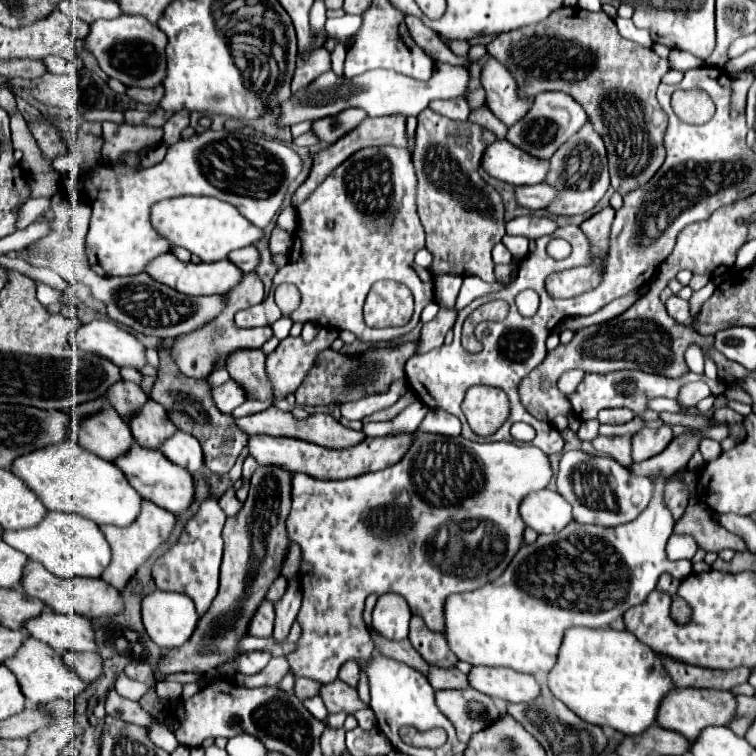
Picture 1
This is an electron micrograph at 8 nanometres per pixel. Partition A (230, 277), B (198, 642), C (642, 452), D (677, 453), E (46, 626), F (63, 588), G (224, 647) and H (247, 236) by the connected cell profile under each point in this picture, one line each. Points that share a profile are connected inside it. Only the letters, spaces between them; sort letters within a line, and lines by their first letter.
A
B G
C
D
E
F
H

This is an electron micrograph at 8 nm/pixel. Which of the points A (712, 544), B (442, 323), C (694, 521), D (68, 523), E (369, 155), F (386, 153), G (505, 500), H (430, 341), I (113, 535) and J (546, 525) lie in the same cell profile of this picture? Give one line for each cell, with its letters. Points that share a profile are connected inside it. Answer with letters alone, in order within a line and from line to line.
A C
B H
D
E F
G
I
J

